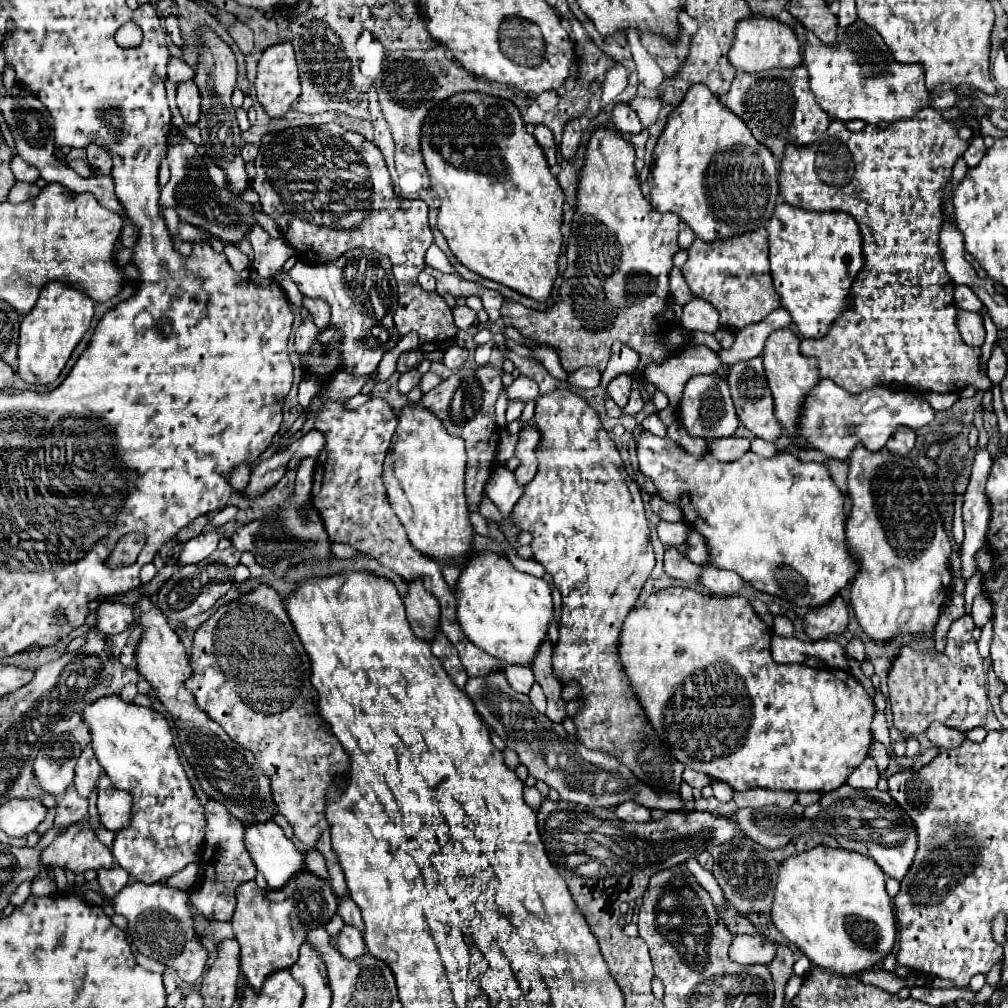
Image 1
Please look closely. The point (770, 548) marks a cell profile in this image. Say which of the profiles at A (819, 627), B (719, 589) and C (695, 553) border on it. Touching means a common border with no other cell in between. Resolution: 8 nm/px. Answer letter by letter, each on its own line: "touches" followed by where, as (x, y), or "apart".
A: touches (825, 603)
B: touches (727, 569)
C: touches (704, 543)

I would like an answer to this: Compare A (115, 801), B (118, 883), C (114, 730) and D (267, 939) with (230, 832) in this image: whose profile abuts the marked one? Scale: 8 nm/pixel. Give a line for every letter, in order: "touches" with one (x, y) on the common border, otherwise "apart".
A: apart
B: apart
C: touches (204, 832)
D: touches (234, 897)

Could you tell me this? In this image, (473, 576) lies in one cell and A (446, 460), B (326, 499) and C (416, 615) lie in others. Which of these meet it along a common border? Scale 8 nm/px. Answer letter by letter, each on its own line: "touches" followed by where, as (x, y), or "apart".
A: touches (467, 556)
B: touches (467, 637)
C: apart

